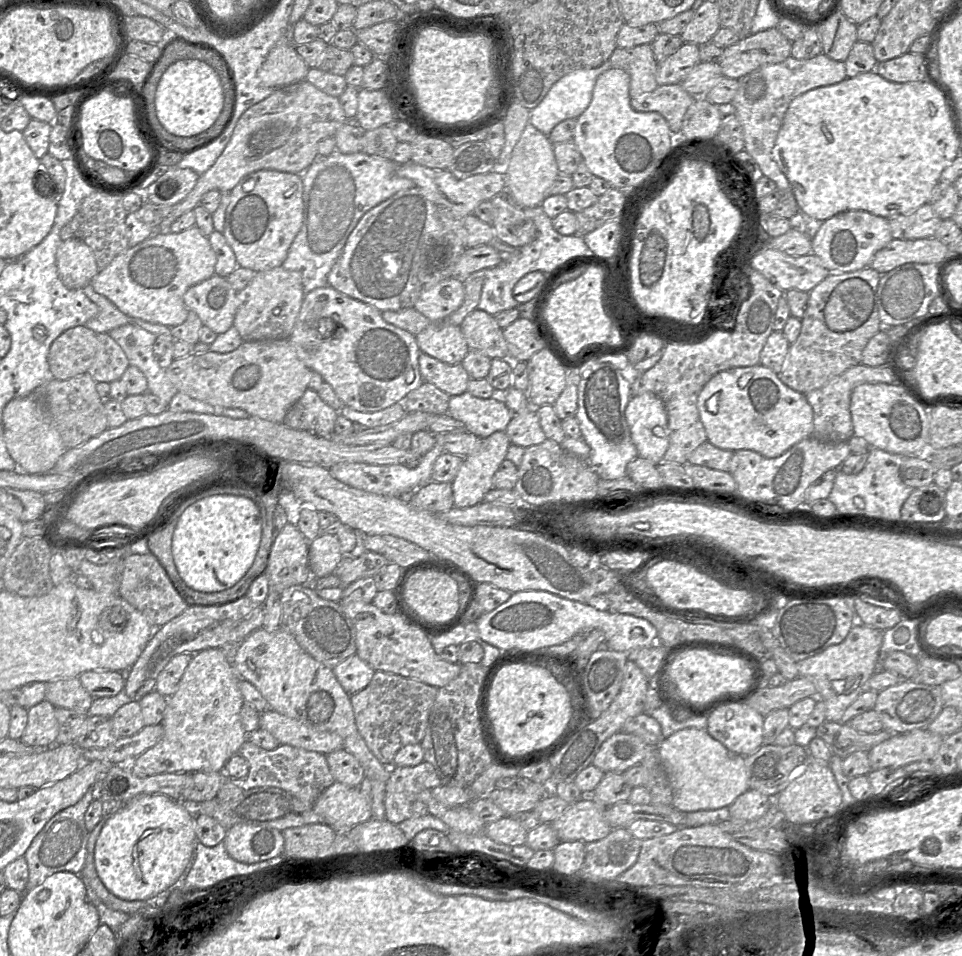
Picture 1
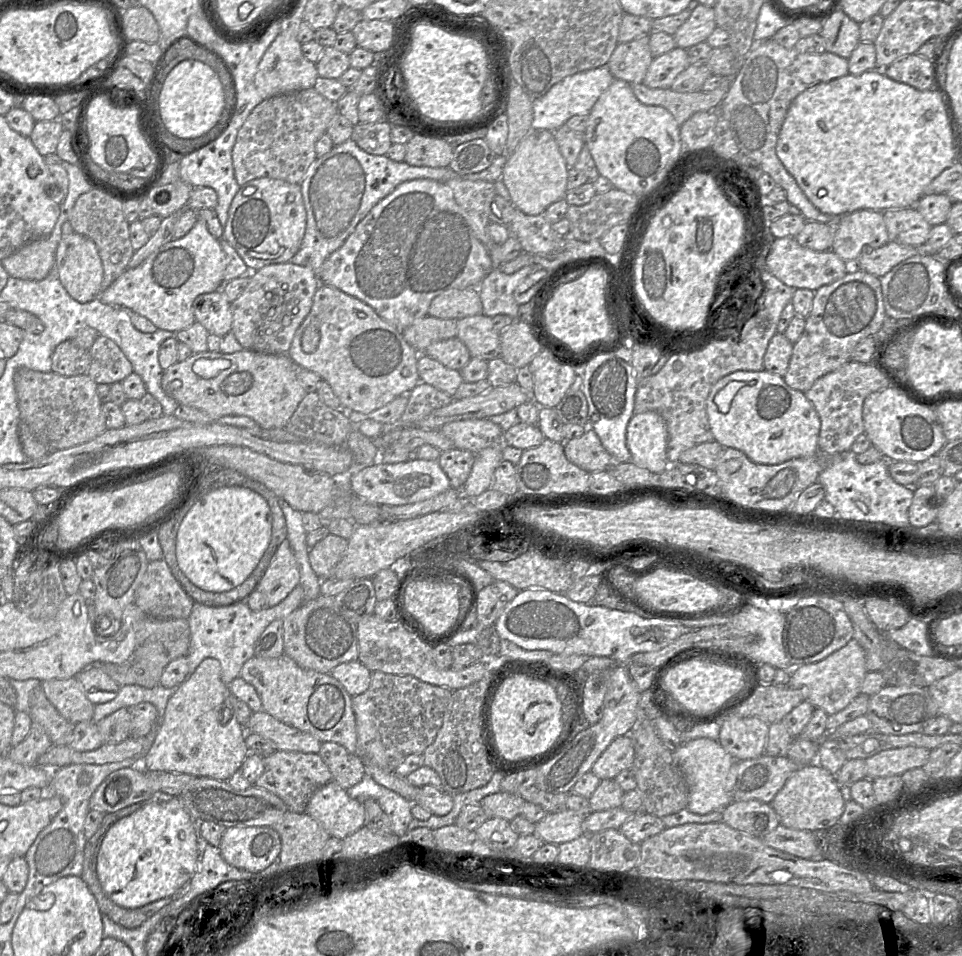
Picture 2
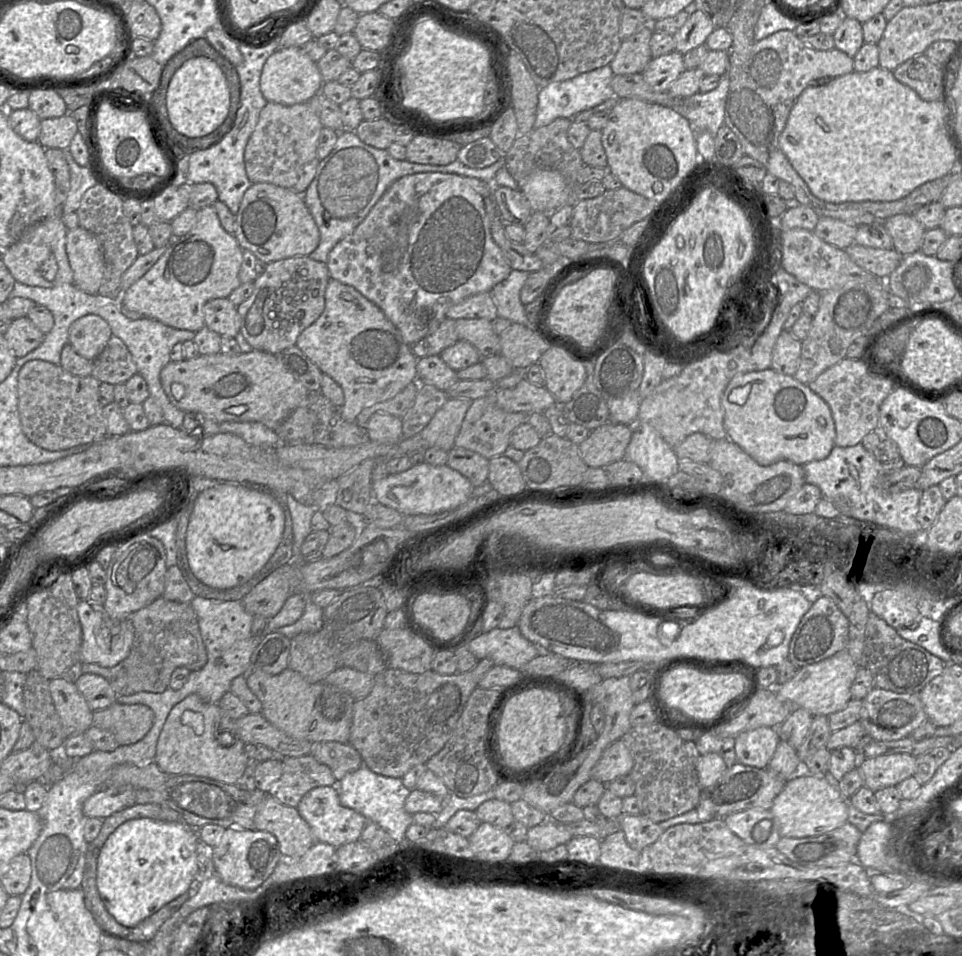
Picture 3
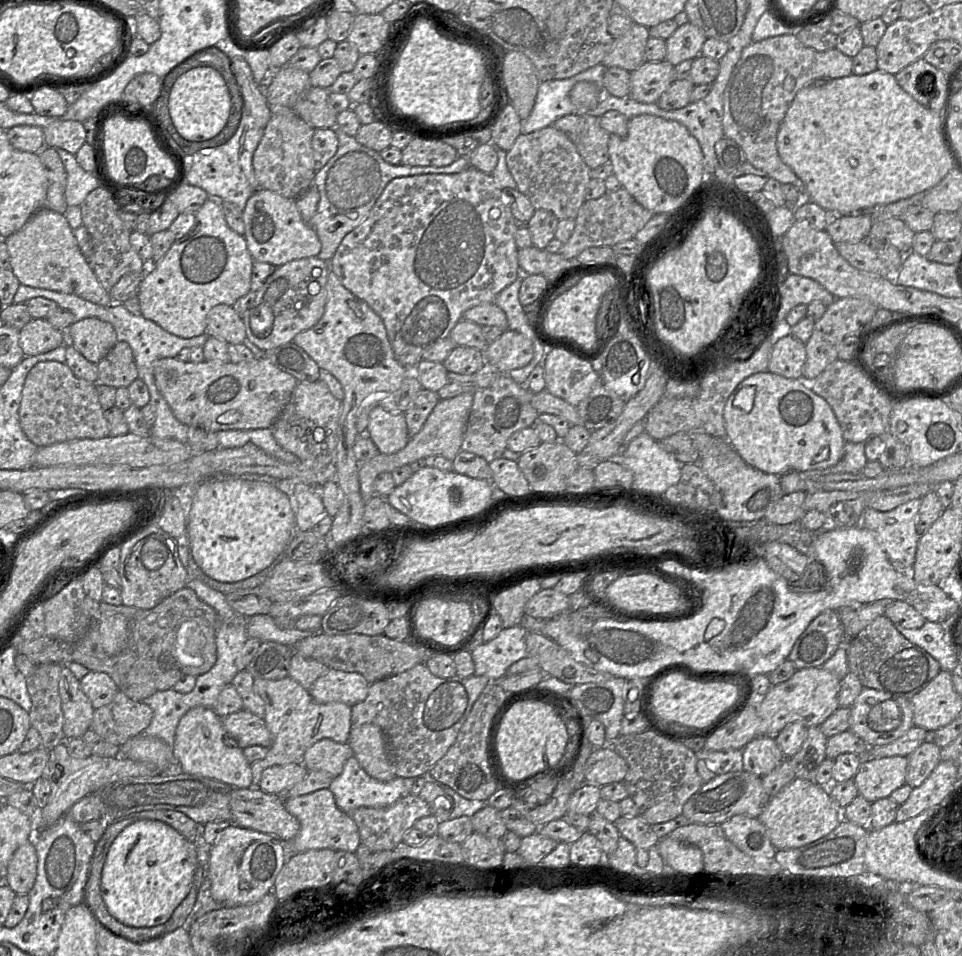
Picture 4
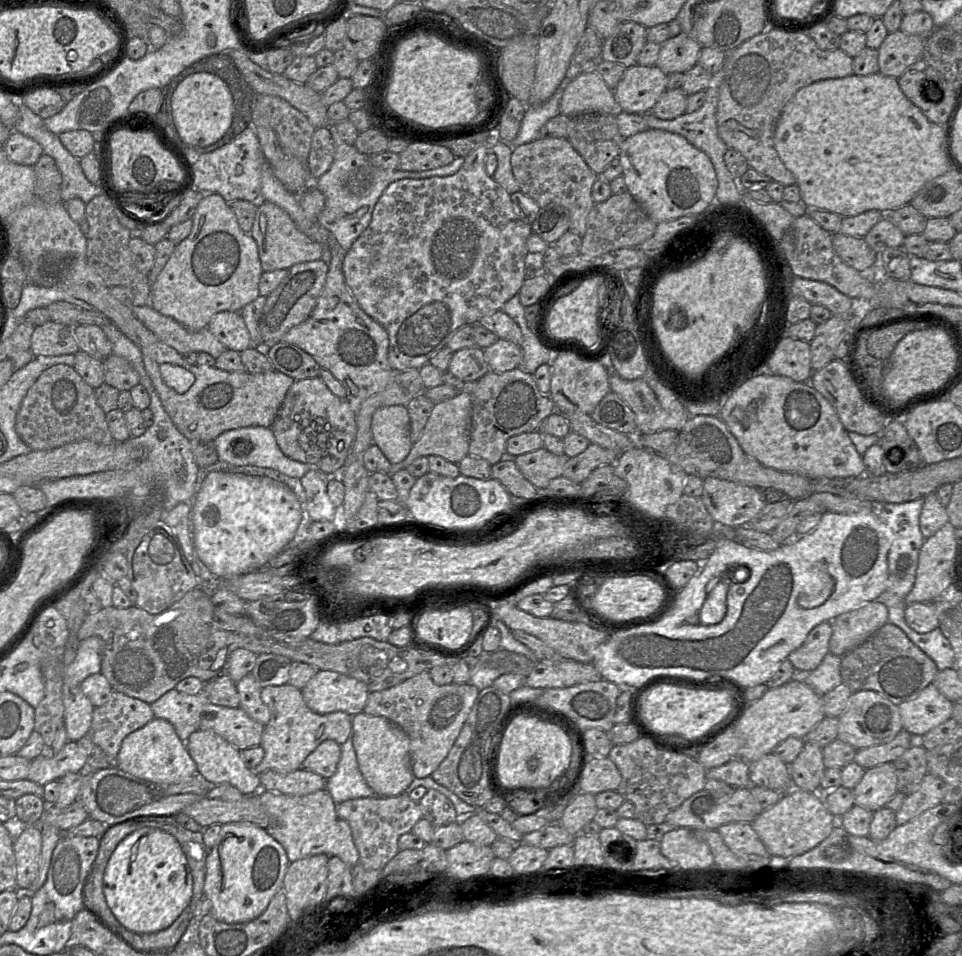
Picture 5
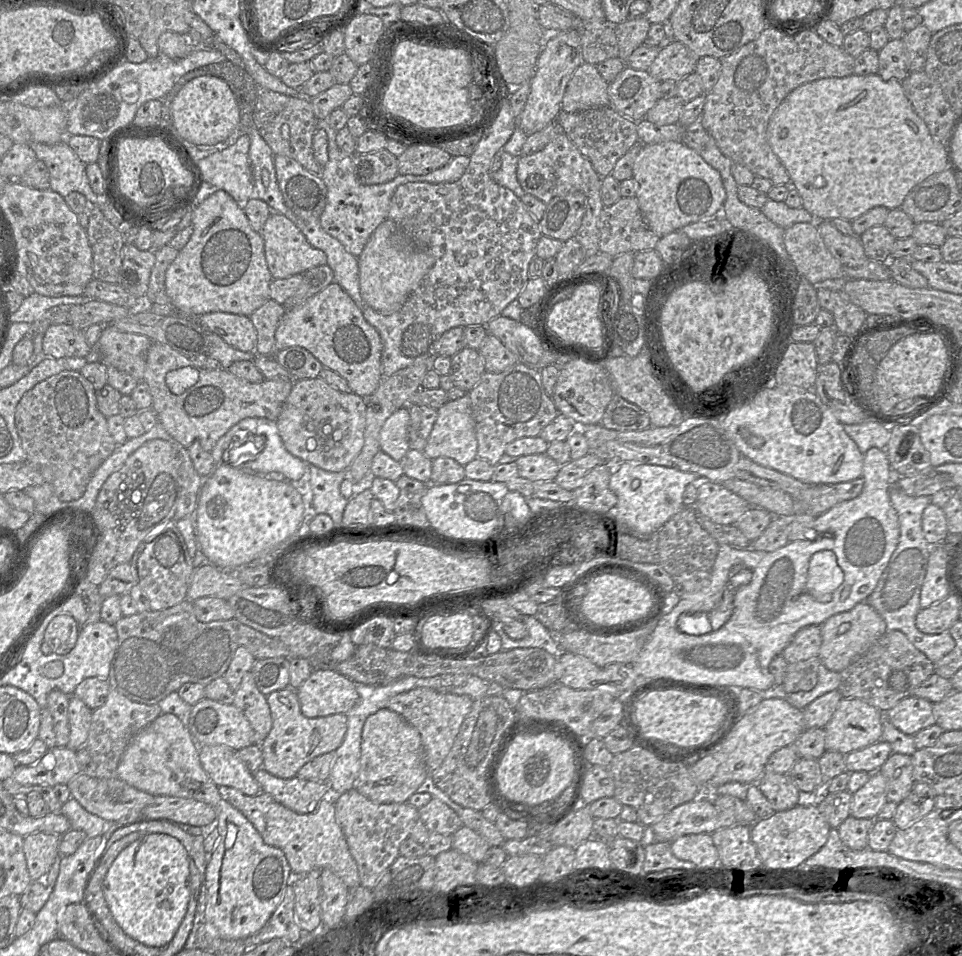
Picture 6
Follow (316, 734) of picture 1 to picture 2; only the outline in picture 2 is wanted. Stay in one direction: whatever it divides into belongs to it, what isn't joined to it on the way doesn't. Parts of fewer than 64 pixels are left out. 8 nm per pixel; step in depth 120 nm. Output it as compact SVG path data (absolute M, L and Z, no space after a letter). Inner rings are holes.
M263 710L252 713L244 729L263 737L276 751L318 754L322 744L311 734L283 723Z

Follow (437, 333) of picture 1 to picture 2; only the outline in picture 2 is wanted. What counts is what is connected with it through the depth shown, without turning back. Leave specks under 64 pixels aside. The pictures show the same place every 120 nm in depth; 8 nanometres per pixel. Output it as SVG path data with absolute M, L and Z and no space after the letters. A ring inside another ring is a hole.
M457 337L434 342L421 354L426 354L447 368L458 371L471 359L467 347Z

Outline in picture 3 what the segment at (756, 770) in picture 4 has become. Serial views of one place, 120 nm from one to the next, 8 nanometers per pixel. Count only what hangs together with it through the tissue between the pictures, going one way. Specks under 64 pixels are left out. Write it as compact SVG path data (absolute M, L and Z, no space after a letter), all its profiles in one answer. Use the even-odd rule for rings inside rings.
M758 727L734 737L735 754L741 764L766 768L772 759L780 736L777 728Z

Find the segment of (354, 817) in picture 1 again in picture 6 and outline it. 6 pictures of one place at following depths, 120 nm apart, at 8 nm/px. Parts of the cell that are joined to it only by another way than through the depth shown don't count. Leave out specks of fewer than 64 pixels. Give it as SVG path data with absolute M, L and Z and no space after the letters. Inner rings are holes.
M234 788L220 789L221 796L252 823L263 841L284 853L294 876L303 876L314 869L330 869L348 889L360 885L356 861L336 820L332 794L320 800L313 812L299 814L262 791L257 795L249 796Z

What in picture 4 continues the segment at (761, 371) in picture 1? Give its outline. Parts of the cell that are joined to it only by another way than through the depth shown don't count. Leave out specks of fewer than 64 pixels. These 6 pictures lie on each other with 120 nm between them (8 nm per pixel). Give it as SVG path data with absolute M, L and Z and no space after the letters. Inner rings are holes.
M770 371L759 372L743 380L726 401L723 417L725 420L726 438L740 457L751 467L762 472L781 476L789 471L804 472L814 469L826 469L839 462L843 456L845 444L841 427L830 405L810 389L810 383L801 379L789 379Z

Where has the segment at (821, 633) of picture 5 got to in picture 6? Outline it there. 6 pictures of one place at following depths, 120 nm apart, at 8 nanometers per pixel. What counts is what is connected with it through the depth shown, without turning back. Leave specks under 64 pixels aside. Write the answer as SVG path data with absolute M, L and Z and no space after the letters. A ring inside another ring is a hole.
M806 626L800 629L781 652L788 663L818 657L822 643L821 627Z

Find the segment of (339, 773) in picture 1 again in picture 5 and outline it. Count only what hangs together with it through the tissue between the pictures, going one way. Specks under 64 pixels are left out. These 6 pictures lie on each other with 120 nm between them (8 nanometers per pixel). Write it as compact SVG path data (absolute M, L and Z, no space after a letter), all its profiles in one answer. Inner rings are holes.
M325 740L312 751L302 763L302 768L329 779L337 770L341 758L341 745Z

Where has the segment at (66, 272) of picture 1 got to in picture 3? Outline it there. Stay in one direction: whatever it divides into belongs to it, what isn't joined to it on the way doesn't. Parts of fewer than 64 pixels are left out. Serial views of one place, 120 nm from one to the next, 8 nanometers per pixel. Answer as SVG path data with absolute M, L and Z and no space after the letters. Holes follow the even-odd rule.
M78 226L68 230L66 235L66 252L73 271L73 284L87 294L97 294L104 276L104 257L97 238L88 230Z

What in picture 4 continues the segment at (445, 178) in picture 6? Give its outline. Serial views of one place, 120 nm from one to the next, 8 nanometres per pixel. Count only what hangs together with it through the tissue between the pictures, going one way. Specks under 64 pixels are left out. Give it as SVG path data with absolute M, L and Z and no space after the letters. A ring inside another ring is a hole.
M335 127L338 148L335 155L315 173L313 186L319 191L320 199L311 227L315 230L321 250L317 257L330 261L342 239L359 226L382 194L386 185L398 177L420 174L453 174L469 167L467 156L458 156L450 165L443 167L392 165L380 156L380 153L360 144L355 137L347 135Z

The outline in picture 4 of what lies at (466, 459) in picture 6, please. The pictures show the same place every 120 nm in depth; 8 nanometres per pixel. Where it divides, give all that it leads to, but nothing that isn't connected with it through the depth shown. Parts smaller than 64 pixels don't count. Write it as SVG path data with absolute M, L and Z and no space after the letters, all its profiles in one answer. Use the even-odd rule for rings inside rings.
M463 393L453 398L440 399L436 404L420 431L412 436L406 446L394 454L379 453L374 458L360 463L358 477L360 483L360 494L366 504L375 494L375 479L383 472L392 472L404 465L410 465L419 459L429 456L442 456L453 461L461 451L461 444L465 428L473 403L473 393Z

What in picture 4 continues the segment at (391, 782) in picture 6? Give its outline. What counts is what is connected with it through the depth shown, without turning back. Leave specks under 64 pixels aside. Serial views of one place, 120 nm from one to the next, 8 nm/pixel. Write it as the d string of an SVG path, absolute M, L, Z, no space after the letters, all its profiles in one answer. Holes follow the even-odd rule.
M374 724L352 725L348 744L369 776L383 782L397 777L395 766L388 753L387 739L378 726Z

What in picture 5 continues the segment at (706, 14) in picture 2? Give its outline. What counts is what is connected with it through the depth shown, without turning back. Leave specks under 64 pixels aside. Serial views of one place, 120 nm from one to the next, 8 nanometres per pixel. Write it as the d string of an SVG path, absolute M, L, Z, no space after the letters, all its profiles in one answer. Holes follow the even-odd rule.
M681 32L661 45L656 65L665 73L686 73L698 63L702 46Z

